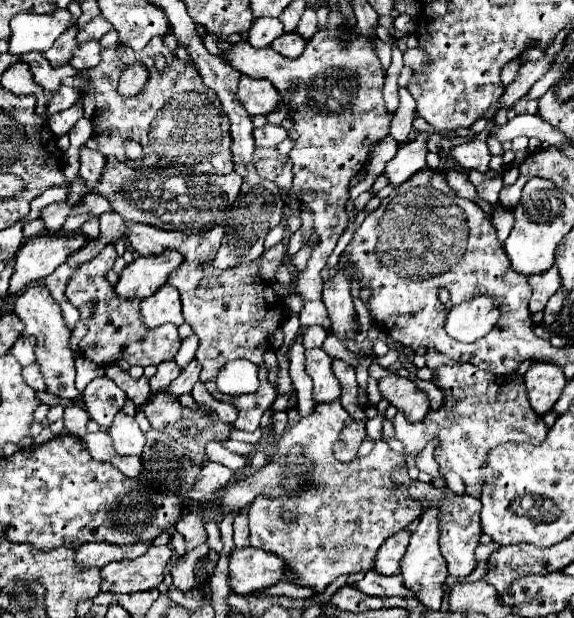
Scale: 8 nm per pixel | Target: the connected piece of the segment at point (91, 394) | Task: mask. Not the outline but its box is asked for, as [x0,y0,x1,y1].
[83,376,127,428]

